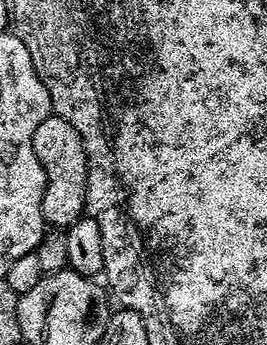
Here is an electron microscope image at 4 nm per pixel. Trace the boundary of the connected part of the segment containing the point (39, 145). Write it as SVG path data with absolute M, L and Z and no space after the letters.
M49 114L34 130L34 154L42 162L46 178L46 190L42 198L42 214L45 225L56 230L67 230L85 215L88 203L88 159L82 138L70 122L58 114Z

